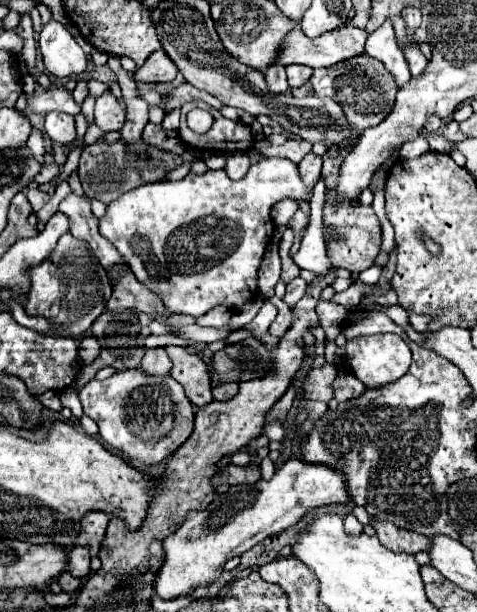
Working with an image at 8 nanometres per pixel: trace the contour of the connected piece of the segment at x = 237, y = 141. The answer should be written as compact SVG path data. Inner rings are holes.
M191 101L185 103L181 107L181 127L179 127L179 137L185 145L189 147L197 147L203 151L249 151L253 145L253 135L251 135L251 127L239 123L239 121L231 121L225 119L219 111L215 111L213 107L209 107L209 113L213 115L213 125L209 129L209 133L199 135L193 133L187 123L185 123L185 115L193 109L193 107L201 107L205 109L203 101Z

